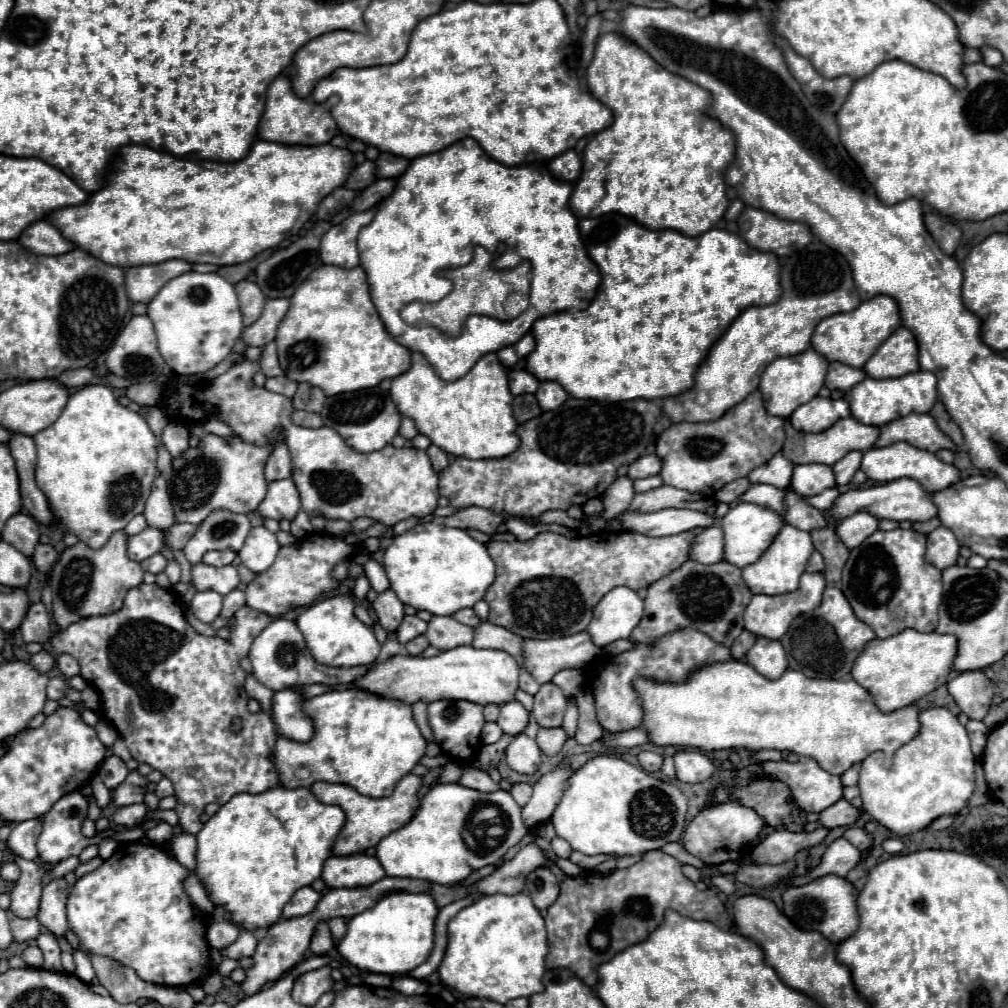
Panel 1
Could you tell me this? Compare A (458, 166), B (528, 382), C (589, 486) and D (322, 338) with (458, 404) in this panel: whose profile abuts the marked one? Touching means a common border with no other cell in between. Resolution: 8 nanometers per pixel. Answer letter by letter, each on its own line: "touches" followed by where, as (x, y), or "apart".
A: touches (440, 376)
B: touches (508, 384)
C: touches (495, 458)
D: touches (408, 369)

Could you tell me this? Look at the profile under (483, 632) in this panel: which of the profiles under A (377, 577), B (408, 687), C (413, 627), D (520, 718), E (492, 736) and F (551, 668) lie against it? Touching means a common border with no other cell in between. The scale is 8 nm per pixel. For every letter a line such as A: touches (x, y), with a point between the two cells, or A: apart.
A: apart
B: touches (497, 649)
C: apart
D: apart
E: apart
F: touches (521, 648)

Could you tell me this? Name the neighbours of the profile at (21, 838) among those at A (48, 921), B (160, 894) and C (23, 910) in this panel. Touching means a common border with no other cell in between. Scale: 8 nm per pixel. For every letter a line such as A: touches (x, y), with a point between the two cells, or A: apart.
A: apart
B: apart
C: touches (25, 858)

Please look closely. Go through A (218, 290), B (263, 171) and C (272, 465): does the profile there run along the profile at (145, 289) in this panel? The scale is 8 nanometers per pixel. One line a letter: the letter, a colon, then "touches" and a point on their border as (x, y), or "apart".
A: touches (167, 282)
B: touches (160, 262)
C: apart

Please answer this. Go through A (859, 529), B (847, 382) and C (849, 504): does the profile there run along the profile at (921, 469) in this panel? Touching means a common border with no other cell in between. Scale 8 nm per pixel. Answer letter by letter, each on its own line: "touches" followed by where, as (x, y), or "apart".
A: apart
B: apart
C: touches (910, 478)

